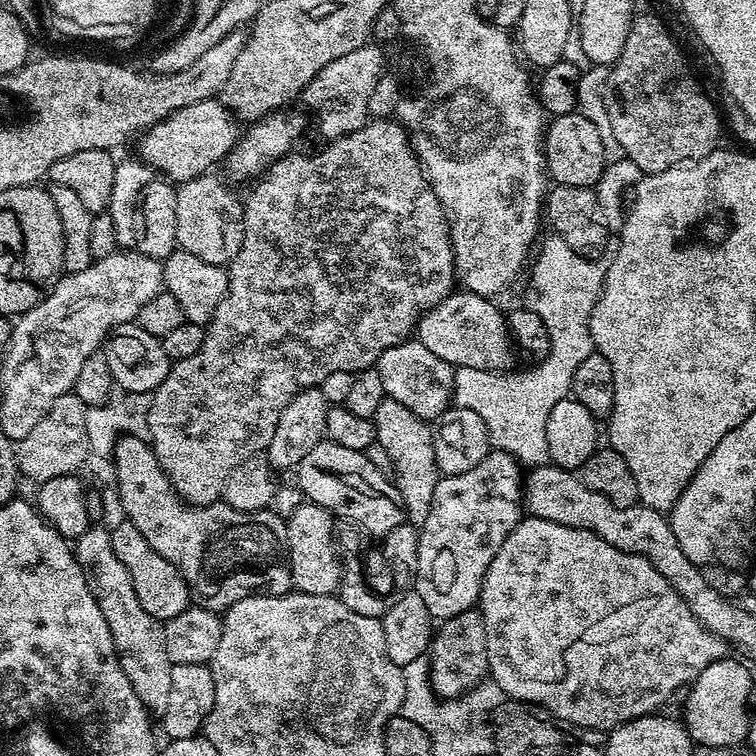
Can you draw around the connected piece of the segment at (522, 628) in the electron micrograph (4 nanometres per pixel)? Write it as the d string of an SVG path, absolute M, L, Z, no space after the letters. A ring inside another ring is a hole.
M521 519L520 525L509 534L506 542L502 542L498 554L494 554L494 562L490 562L490 570L486 570L478 611L484 617L490 679L502 689L505 697L522 700L549 716L555 716L557 720L570 722L575 728L592 728L605 734L631 720L653 715L667 696L679 690L680 684L691 685L710 662L725 659L726 656L724 641L700 625L698 618L690 614L686 602L682 602L678 590L674 590L674 586L670 586L670 582L666 582L666 578L662 578L662 574L658 574L646 558L610 546L610 542L598 538L598 534L590 534L590 530L562 526L549 520Z

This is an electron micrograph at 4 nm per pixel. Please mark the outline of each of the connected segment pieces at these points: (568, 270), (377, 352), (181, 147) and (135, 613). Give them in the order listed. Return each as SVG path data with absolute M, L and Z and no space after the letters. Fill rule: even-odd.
M549 235L544 245L539 245L534 259L531 261L532 273L528 276L527 307L542 318L546 333L549 334L549 352L539 361L540 368L528 368L525 372L505 370L503 372L489 372L486 382L481 384L453 384L452 399L455 407L474 410L482 422L486 422L488 438L493 449L508 452L524 466L539 466L549 463L546 446L546 420L558 402L562 402L572 390L574 370L582 366L585 358L590 358L593 352L592 335L590 334L590 314L600 296L600 288L604 285L605 265L596 258L579 256L560 236Z
M372 118L358 130L342 138L331 141L325 152L317 156L296 156L289 154L277 160L258 182L251 185L252 197L243 201L244 237L242 250L227 265L228 293L218 302L212 321L204 329L202 350L185 360L175 361L169 367L166 378L151 393L152 401L148 411L150 422L150 443L162 470L170 478L177 496L185 504L201 508L215 504L223 497L226 478L246 458L267 453L270 438L274 438L274 429L282 410L305 388L320 385L335 372L364 372L373 367L376 359L386 350L404 343L413 335L418 321L424 313L438 306L447 296L451 296L457 283L456 263L452 252L452 233L448 231L448 217L440 200L434 194L420 160L412 149L412 142L404 127L392 118Z
M219 99L194 102L194 106L182 106L173 116L148 129L139 137L139 159L149 164L161 177L172 182L193 180L211 173L216 163L223 161L232 151L238 139L237 117L233 116Z
M93 526L74 541L76 561L90 586L90 594L94 594L94 602L98 602L98 610L102 610L102 618L110 626L110 636L114 638L116 653L120 659L122 670L134 692L152 714L162 714L166 710L166 701L170 698L170 670L172 663L166 658L166 634L164 624L155 620L138 602L138 594L134 594L134 582L130 578L130 570L122 566L122 558L114 554L112 533L106 527Z

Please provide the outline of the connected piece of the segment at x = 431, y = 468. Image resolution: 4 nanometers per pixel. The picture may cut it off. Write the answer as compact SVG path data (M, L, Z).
M387 398L378 406L378 414L372 416L371 422L376 428L376 443L382 446L382 450L386 450L392 463L390 479L396 485L398 494L402 494L407 523L423 526L434 502L434 486L438 486L441 477L438 462L434 458L432 424L418 418L418 414L406 410L402 402L394 402Z

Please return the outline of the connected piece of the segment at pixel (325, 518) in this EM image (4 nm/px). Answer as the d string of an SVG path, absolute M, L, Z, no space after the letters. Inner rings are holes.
M303 502L286 519L288 529L288 564L292 568L292 586L297 592L331 596L339 589L341 557L336 556L336 540L332 537L334 517L322 506Z

